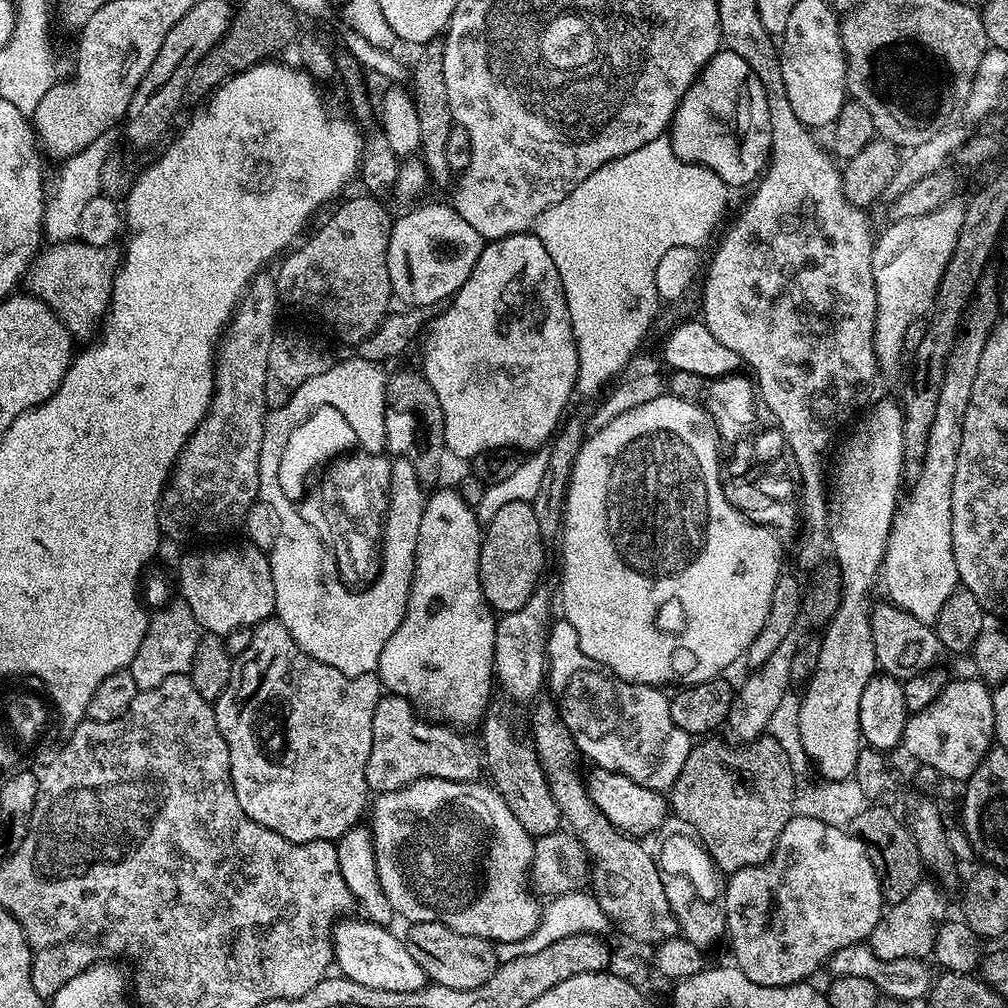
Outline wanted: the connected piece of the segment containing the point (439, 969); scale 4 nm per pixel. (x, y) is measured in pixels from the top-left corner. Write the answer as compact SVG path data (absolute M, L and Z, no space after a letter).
M442 922L413 923L406 935L410 958L422 966L433 985L450 990L474 990L496 973L498 959L493 941L458 934Z

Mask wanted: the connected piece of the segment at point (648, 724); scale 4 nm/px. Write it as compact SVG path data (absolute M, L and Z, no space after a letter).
M563 618L557 619L548 630L546 684L548 688L552 687L551 695L560 710L560 721L566 730L570 730L576 751L583 759L585 756L593 760L591 763L595 767L622 774L642 786L653 788L655 792L671 789L686 766L686 758L693 750L694 740L678 726L674 726L674 718L670 718L669 697L663 696L659 687L631 684L621 676L616 676L606 666L594 662L594 658L582 654L578 630L574 630L574 626L570 626L570 622Z

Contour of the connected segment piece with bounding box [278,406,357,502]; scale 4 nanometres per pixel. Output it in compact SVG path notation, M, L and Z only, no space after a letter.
M332 406L319 407L310 418L294 430L293 434L290 434L286 449L282 452L278 478L286 498L293 502L302 500L307 493L308 481L306 480L310 474L339 459L356 445L356 435L350 427L350 422L346 421L346 416Z

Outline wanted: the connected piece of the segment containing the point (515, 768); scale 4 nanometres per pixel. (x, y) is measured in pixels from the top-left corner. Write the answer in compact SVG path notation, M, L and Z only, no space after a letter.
M485 715L482 721L484 728L484 744L482 740L482 760L486 772L492 775L491 783L496 793L514 810L514 818L522 822L522 830L526 830L534 838L545 836L551 832L559 832L562 828L562 817L558 810L558 802L554 802L554 794L548 785L546 774L540 765L535 744L518 736L508 725L504 716Z

